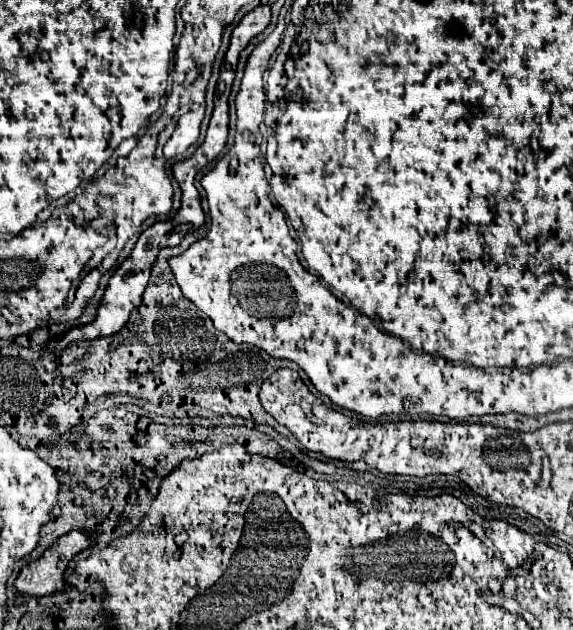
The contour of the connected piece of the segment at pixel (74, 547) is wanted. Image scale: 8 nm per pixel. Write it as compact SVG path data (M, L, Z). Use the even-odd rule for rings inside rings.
M80 530L68 532L56 540L54 546L50 546L38 560L26 564L14 586L20 594L30 594L30 596L44 596L52 594L58 590L58 584L62 584L62 574L68 566L68 562L88 548L90 542Z

